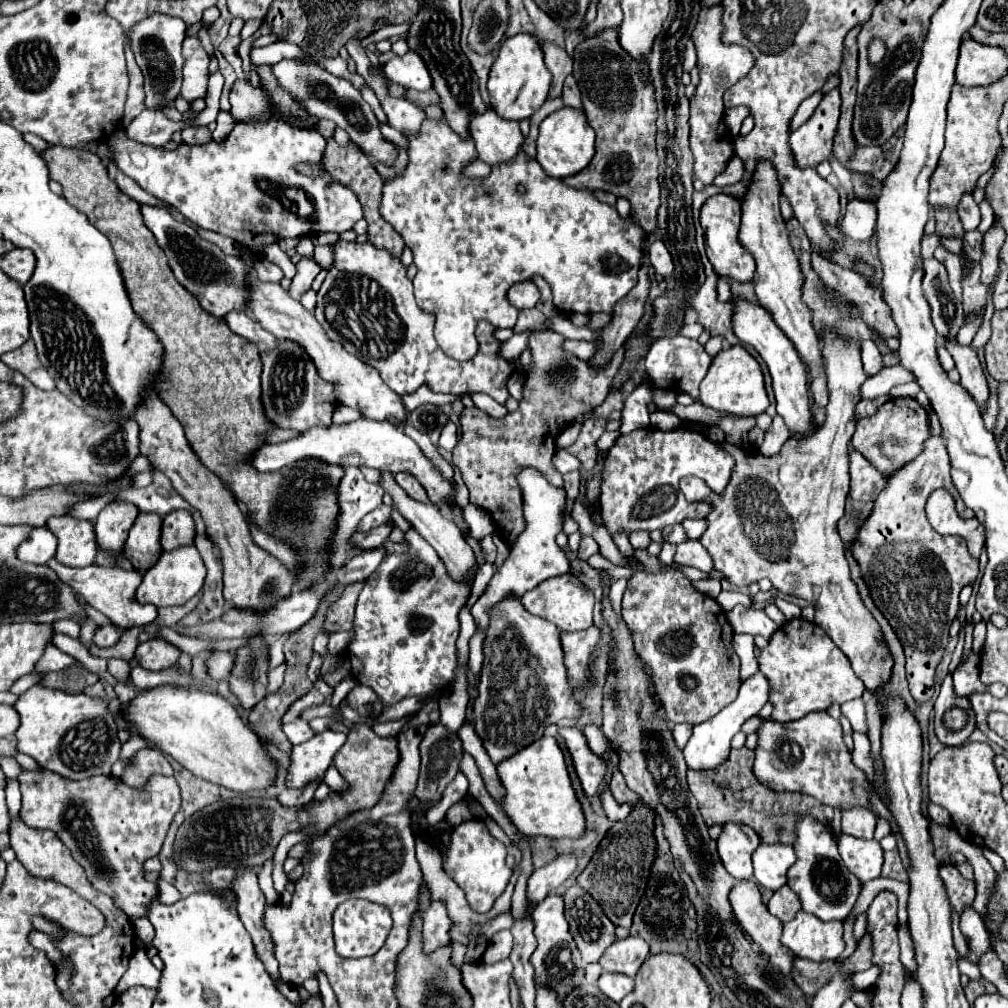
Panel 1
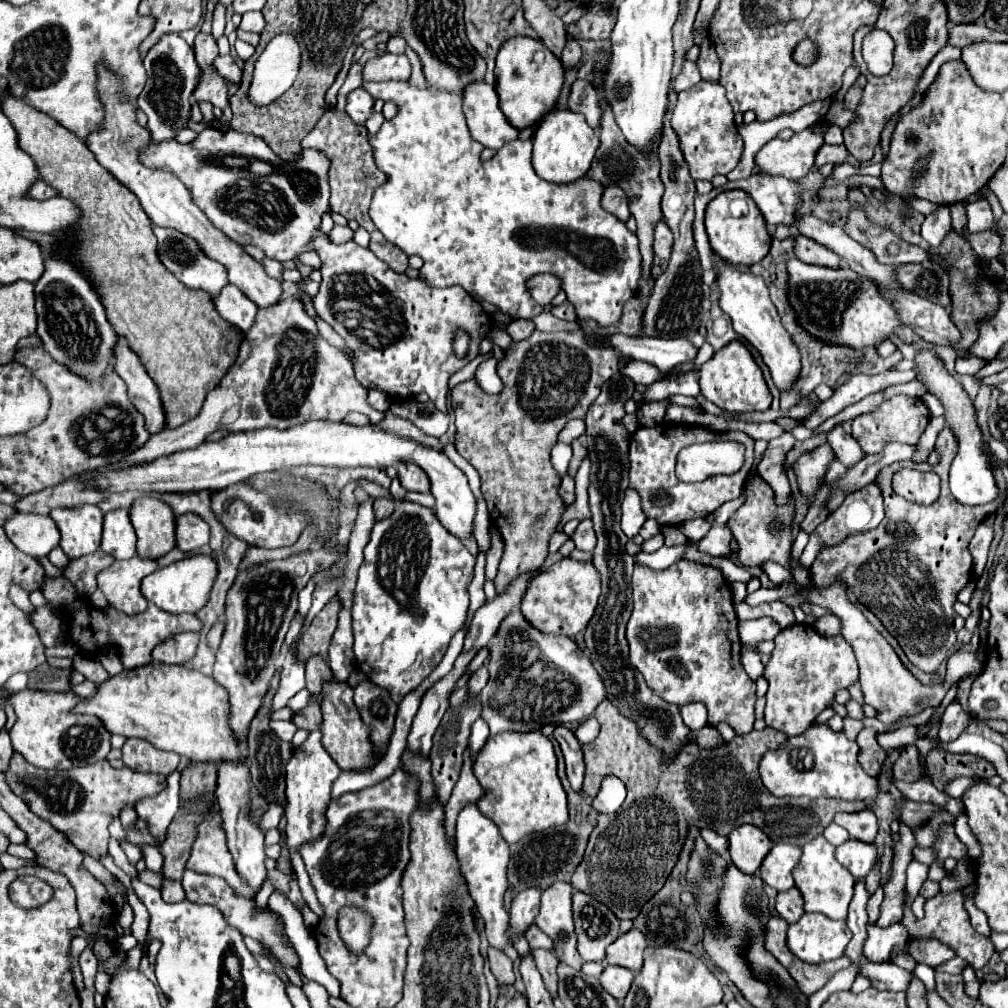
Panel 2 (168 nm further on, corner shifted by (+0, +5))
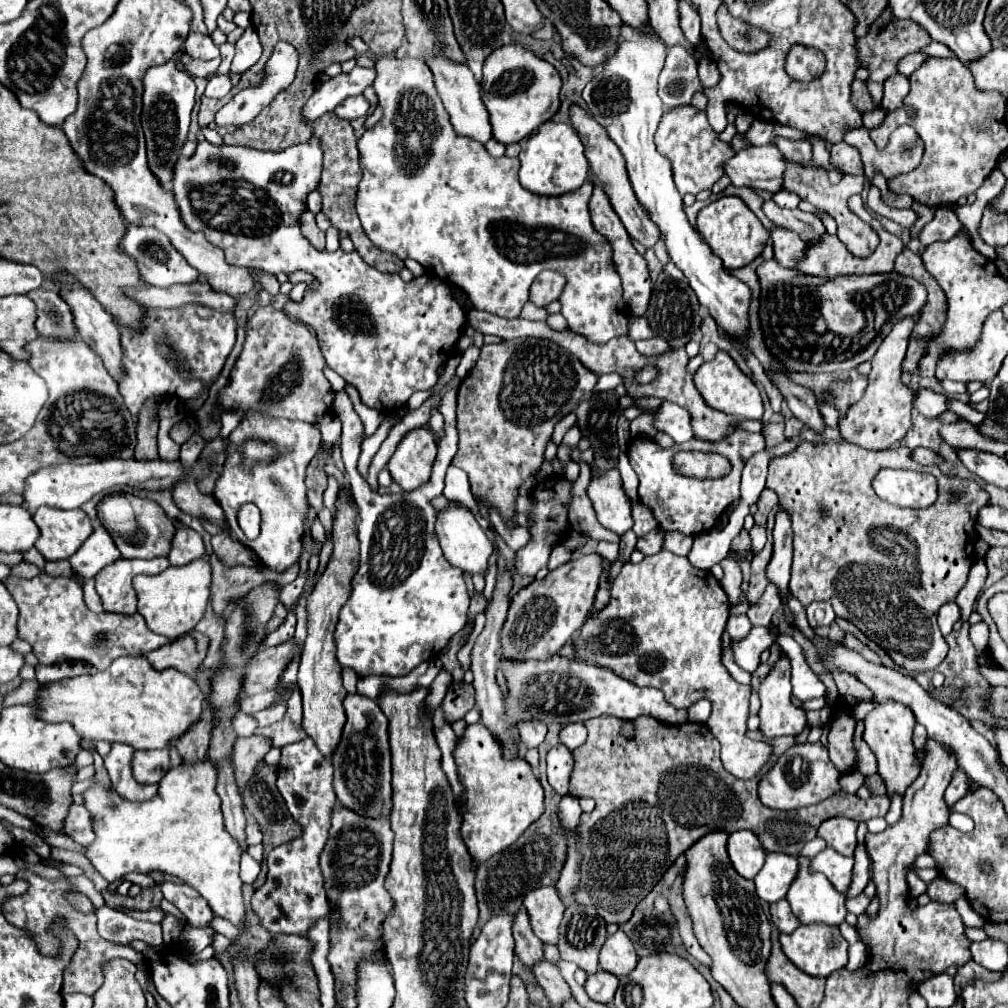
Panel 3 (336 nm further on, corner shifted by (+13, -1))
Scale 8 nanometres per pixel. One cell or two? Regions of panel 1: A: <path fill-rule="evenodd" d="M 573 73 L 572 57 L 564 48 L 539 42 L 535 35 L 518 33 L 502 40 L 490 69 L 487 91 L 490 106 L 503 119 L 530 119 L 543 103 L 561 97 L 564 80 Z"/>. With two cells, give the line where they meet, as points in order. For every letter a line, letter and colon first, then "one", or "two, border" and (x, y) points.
A: two, border (541, 42), (543, 62), (551, 75), (546, 95), (547, 99)

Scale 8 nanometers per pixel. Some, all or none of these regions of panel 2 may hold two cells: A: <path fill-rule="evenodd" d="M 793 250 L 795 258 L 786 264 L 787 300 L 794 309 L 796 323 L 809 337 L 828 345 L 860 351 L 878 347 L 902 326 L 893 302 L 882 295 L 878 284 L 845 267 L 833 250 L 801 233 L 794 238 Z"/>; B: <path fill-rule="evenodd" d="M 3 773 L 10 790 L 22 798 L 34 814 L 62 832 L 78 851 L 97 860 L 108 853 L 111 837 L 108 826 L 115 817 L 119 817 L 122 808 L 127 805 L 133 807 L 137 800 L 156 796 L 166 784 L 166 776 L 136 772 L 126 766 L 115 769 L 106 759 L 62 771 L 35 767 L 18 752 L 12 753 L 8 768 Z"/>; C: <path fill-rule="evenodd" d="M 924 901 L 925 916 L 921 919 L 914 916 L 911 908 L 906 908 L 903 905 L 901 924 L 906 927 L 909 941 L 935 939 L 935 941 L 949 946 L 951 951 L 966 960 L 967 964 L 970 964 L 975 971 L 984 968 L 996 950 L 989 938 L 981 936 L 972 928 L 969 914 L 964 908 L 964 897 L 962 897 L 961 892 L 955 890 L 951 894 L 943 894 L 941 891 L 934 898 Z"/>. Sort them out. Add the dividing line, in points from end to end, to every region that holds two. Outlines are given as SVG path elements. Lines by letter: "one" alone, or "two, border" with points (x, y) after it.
A: two, border (795, 258), (797, 257), (806, 263), (816, 263), (827, 267), (843, 266)
B: one
C: one

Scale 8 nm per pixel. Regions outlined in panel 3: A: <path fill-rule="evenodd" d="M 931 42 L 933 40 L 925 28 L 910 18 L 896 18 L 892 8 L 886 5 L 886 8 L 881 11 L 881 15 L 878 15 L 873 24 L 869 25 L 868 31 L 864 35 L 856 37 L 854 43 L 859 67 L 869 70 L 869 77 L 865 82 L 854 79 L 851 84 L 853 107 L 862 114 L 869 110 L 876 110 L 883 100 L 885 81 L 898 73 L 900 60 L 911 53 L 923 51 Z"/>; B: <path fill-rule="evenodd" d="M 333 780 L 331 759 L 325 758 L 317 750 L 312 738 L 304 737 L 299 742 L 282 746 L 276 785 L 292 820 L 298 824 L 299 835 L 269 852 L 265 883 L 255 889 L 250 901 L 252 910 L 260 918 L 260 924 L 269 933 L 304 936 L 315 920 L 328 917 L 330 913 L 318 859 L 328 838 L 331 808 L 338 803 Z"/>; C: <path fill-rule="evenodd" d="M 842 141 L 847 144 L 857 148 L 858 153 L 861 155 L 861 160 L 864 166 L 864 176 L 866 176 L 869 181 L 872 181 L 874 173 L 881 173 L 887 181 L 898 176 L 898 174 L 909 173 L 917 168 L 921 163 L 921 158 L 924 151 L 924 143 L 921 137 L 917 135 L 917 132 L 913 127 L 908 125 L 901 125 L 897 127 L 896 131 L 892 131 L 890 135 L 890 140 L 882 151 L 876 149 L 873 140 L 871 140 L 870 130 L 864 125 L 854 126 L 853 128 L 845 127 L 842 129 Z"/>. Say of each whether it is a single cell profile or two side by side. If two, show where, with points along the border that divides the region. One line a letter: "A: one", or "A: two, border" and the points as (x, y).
A: two, border (865, 82), (864, 86), (868, 91), (869, 97), (878, 106)
B: one
C: one

